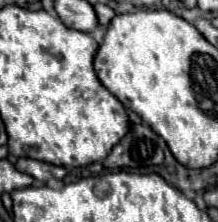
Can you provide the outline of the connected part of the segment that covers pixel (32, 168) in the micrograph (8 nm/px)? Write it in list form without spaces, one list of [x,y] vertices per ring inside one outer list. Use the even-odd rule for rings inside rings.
[[[22,157],[18,159],[16,167],[28,175],[32,175],[34,179],[38,181],[50,181],[50,179],[64,179],[68,175],[68,169],[66,167],[60,167],[60,165],[52,165],[52,163],[44,163],[44,161],[36,161],[36,159],[28,159],[28,157]]]

